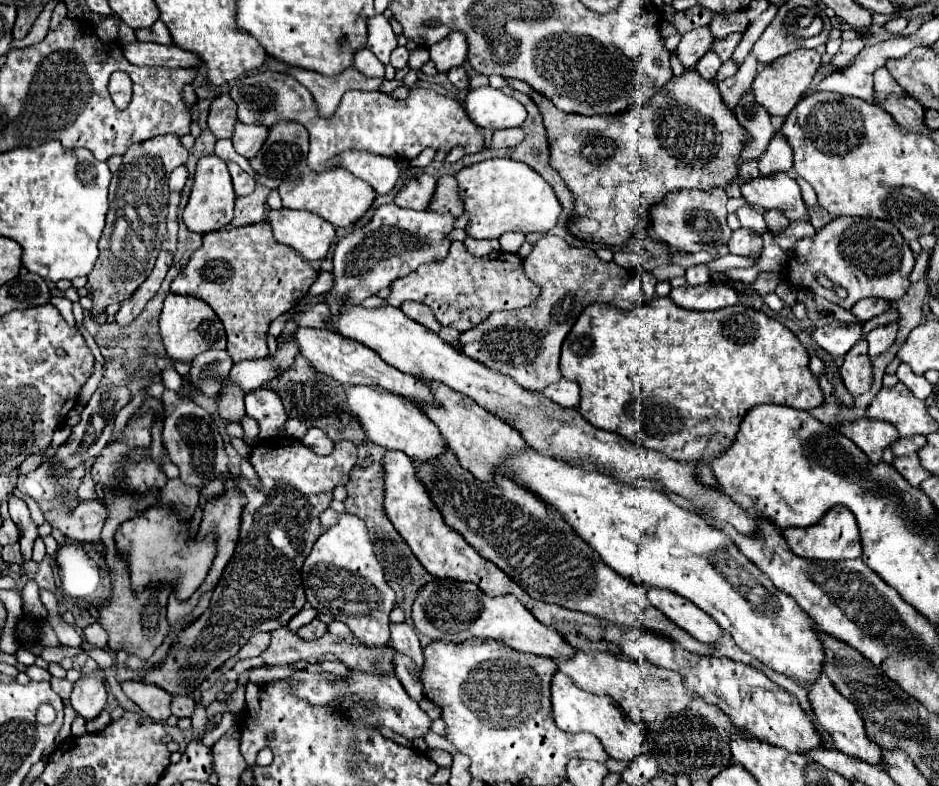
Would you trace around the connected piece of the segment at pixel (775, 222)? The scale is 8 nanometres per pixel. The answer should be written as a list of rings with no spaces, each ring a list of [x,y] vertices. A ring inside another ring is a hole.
[[[764,211],[764,221],[772,233],[782,233],[790,225],[784,213],[776,213],[776,211]]]

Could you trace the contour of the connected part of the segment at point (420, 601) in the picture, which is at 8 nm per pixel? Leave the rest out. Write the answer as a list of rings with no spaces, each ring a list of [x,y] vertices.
[[[434,579],[418,591],[412,607],[414,627],[432,639],[462,643],[472,637],[496,639],[508,647],[538,657],[548,657],[560,661],[560,657],[572,657],[574,647],[570,647],[556,629],[542,625],[514,595],[488,597],[474,583],[460,583],[450,579]]]

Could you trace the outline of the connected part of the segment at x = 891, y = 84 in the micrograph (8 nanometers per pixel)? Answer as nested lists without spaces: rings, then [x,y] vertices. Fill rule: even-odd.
[[[882,67],[882,69],[878,69],[878,71],[874,73],[874,97],[876,97],[878,101],[884,101],[886,95],[890,95],[890,93],[902,95],[904,89],[900,89],[900,85],[892,79],[892,75],[888,73],[888,69]]]

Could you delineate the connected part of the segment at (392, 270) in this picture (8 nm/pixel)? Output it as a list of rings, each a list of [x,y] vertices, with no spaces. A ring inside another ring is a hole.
[[[396,203],[380,205],[364,227],[354,227],[352,233],[338,239],[334,247],[334,287],[326,297],[326,303],[332,307],[338,297],[346,297],[346,301],[358,305],[366,297],[372,297],[376,291],[388,287],[394,279],[410,275],[420,265],[432,263],[436,257],[444,259],[450,247],[446,235],[452,229],[452,215],[402,209]]]

